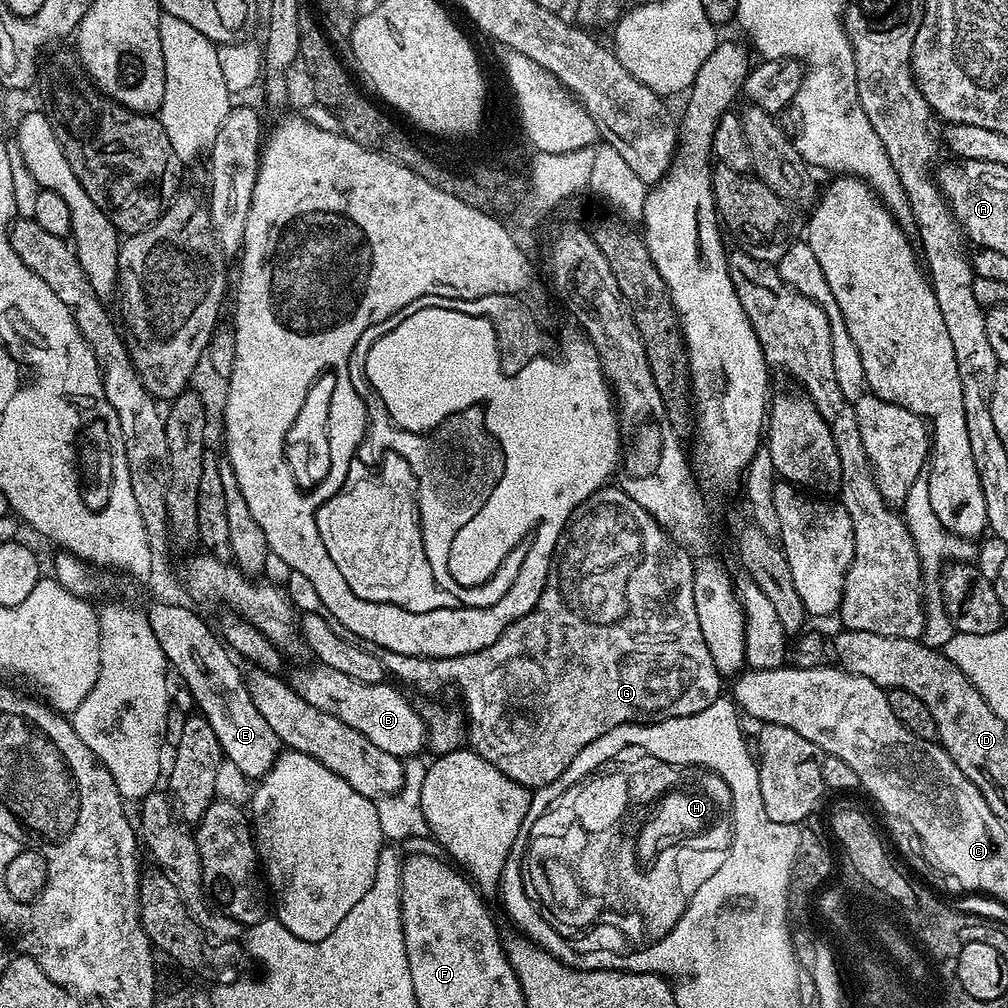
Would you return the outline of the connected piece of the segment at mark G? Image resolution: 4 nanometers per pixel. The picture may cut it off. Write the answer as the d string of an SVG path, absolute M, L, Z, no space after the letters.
M605 486L591 502L585 503L568 521L566 539L562 551L554 564L554 571L549 575L534 610L522 618L518 618L490 646L465 656L447 656L433 658L430 656L403 656L397 652L387 653L383 657L385 669L396 676L401 676L408 683L424 692L438 692L453 684L464 691L463 711L466 713L466 732L470 737L471 747L479 756L486 758L498 770L522 785L523 788L535 790L552 784L563 774L566 766L574 762L574 758L590 742L594 742L602 734L614 730L619 724L640 722L645 718L675 718L677 716L693 716L714 701L721 699L720 683L722 677L716 669L711 657L706 638L699 625L695 606L694 560L691 560L689 549L681 546L669 533L642 508L634 498L630 498L618 486Z

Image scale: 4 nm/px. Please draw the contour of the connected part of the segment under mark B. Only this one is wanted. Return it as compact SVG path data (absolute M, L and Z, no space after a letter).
M317 663L315 667L300 668L290 676L292 689L306 698L310 706L318 706L318 710L326 710L326 714L342 718L346 726L354 726L354 730L366 734L366 738L370 738L374 746L386 750L386 754L407 758L423 753L428 744L428 726L421 709L416 709L398 689L391 688L391 683L367 684L322 663Z

